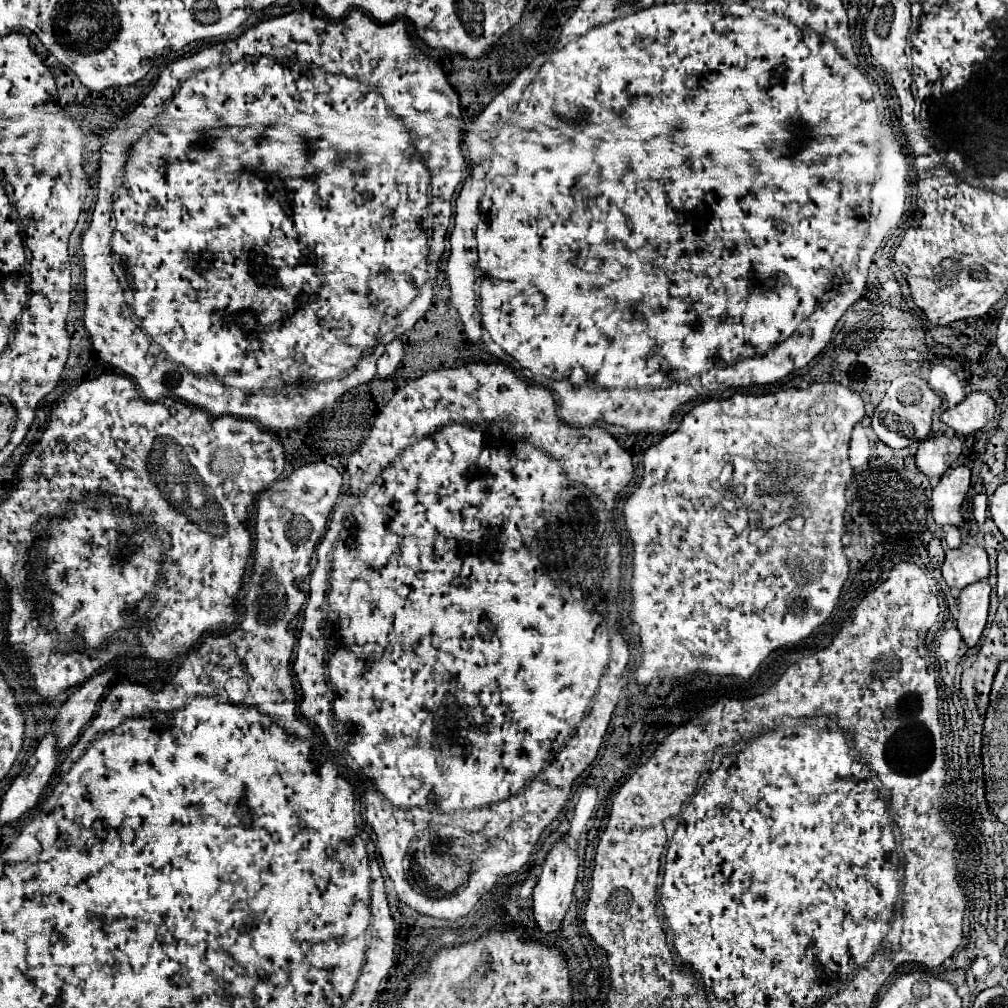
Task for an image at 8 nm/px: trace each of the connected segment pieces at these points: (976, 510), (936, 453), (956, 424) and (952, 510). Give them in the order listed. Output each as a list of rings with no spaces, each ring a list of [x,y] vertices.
[[[977,494],[973,500],[973,516],[977,520],[977,524],[983,524],[983,520],[987,518],[987,504],[989,504],[989,496],[987,494]]]
[[[927,438],[921,442],[917,454],[915,454],[915,466],[921,474],[929,478],[939,478],[961,454],[961,442],[959,438]]]
[[[971,392],[967,398],[941,414],[941,420],[957,434],[973,434],[981,430],[995,414],[995,400],[985,392]]]
[[[953,466],[941,476],[931,496],[931,512],[937,524],[941,526],[963,524],[961,506],[969,492],[969,478],[971,478],[971,472],[967,466]]]

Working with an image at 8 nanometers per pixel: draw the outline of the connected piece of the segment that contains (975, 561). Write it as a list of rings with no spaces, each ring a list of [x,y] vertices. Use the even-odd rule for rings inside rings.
[[[963,544],[957,550],[947,550],[941,566],[943,578],[951,588],[965,588],[989,576],[989,560],[985,548]]]

